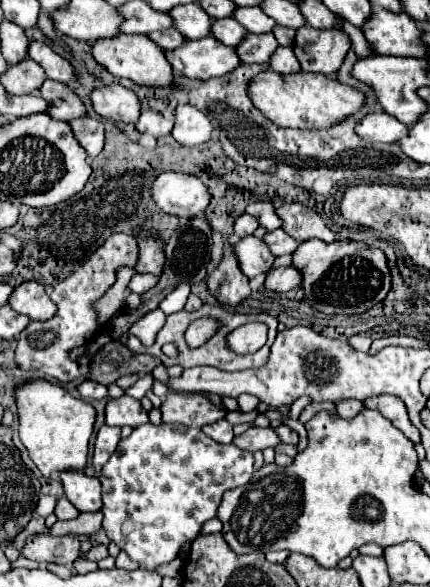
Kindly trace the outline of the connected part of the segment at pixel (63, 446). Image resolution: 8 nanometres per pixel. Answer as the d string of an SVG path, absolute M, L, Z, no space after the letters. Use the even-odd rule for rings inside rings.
M32 379L16 387L16 411L20 421L20 441L44 477L54 477L66 469L84 469L88 439L94 429L96 411L90 403L74 399L66 389L46 379Z

